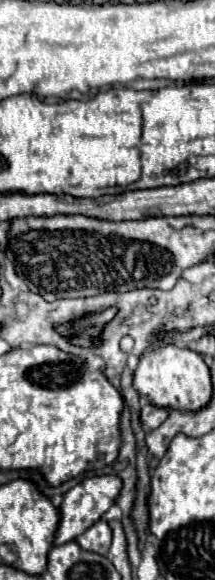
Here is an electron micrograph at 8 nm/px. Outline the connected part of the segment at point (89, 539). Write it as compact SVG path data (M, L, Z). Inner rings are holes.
M101 519L93 527L89 527L85 533L81 533L81 537L77 537L77 543L85 551L107 555L111 547L111 527Z

